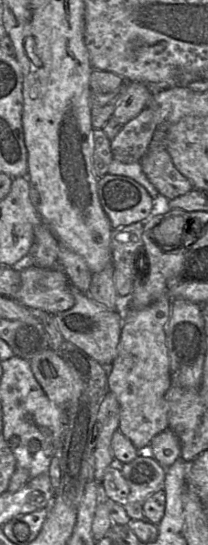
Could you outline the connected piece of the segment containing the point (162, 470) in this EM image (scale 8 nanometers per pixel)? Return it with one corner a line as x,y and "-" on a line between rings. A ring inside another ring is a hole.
147,452
131,462
120,465
130,489
127,505
123,506
133,520
145,520
143,505
152,494
164,490
166,468

